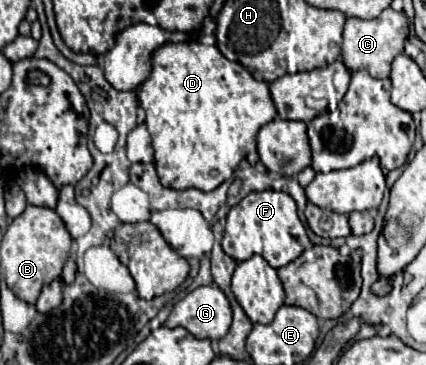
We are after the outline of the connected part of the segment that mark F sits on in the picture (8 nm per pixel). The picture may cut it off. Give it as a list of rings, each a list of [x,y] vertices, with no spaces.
[[[273,189],[253,191],[245,195],[227,215],[227,225],[223,233],[223,251],[235,261],[247,261],[251,255],[265,255],[267,259],[277,257],[277,261],[269,261],[269,265],[273,269],[279,269],[297,259],[307,247],[311,247],[311,241],[305,233],[303,223],[299,221],[297,205],[291,199],[291,195],[283,191]]]

